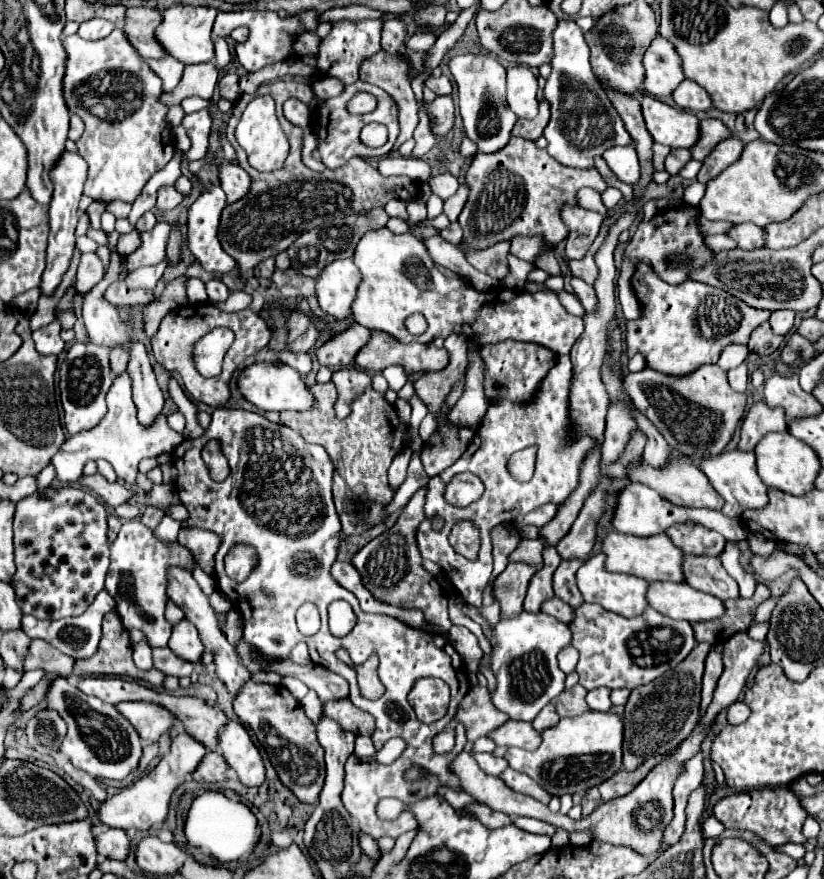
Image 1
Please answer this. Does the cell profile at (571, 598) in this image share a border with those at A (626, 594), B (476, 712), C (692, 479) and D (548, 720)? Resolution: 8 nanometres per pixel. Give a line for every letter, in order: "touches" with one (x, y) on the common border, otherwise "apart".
A: touches (577, 583)
B: apart
C: apart
D: apart

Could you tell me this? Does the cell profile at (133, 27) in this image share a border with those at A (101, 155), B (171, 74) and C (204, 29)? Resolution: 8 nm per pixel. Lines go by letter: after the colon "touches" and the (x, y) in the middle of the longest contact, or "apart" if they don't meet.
A: touches (130, 43)
B: touches (156, 58)
C: touches (157, 37)

